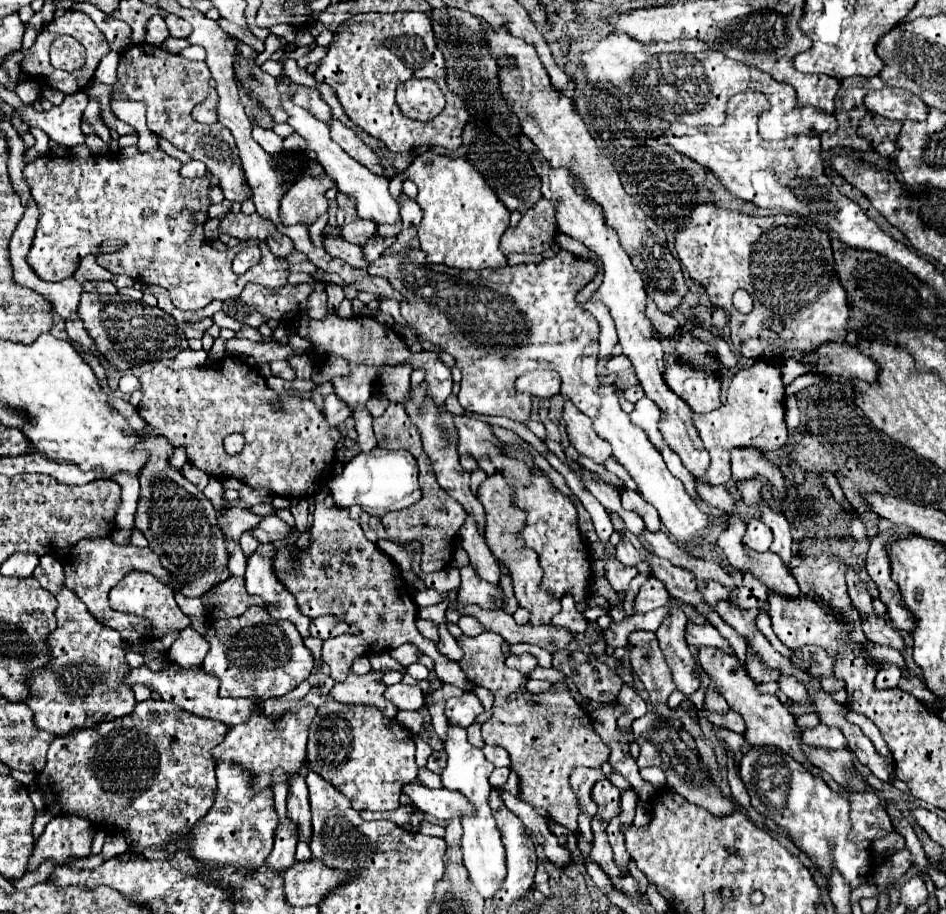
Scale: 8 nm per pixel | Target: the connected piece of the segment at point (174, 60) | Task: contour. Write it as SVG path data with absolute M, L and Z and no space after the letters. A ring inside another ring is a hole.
M138 44L128 48L120 56L118 82L112 86L112 90L128 96L130 100L144 102L148 128L156 136L166 138L176 148L188 152L192 158L204 162L210 174L220 180L220 188L226 200L244 202L252 198L252 190L246 184L246 176L242 172L238 148L232 134L220 122L198 124L192 120L192 108L208 98L208 80L210 72L204 62L192 62L156 46Z

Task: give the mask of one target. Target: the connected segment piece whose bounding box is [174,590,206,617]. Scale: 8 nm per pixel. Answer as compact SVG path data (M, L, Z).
M174 590L174 594L176 594L176 602L184 614L195 617L203 617L206 614L206 609L202 606L200 598L186 598L180 590Z

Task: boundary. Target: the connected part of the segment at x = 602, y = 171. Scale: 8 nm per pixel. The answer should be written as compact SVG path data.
M486 22L484 26L488 46L492 48L492 58L496 58L500 66L500 92L512 104L512 112L520 118L522 132L550 160L554 168L568 166L584 182L590 198L604 208L606 224L618 232L622 248L630 254L632 264L646 284L648 298L656 302L660 312L672 312L682 302L688 286L684 282L680 262L670 254L666 246L664 230L658 228L656 222L648 218L636 204L636 200L624 192L620 178L612 168L612 162L598 150L582 118L572 110L572 100L556 92L550 84L550 76L542 68L536 50L524 40L508 34L504 28L492 30Z

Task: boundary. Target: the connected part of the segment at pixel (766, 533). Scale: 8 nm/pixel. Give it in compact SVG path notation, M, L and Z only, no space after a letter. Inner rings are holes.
M754 518L752 522L748 522L746 534L744 534L744 544L756 552L768 552L770 544L772 544L772 530L764 522Z

